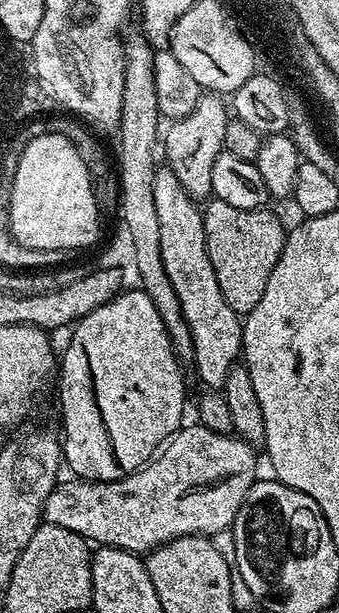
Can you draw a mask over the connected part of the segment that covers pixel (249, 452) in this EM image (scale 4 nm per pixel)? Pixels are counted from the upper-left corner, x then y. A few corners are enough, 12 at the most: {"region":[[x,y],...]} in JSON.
{"region":[[182,426],[138,471],[70,478],[44,522],[148,553],[232,528],[259,478],[236,434]]}

